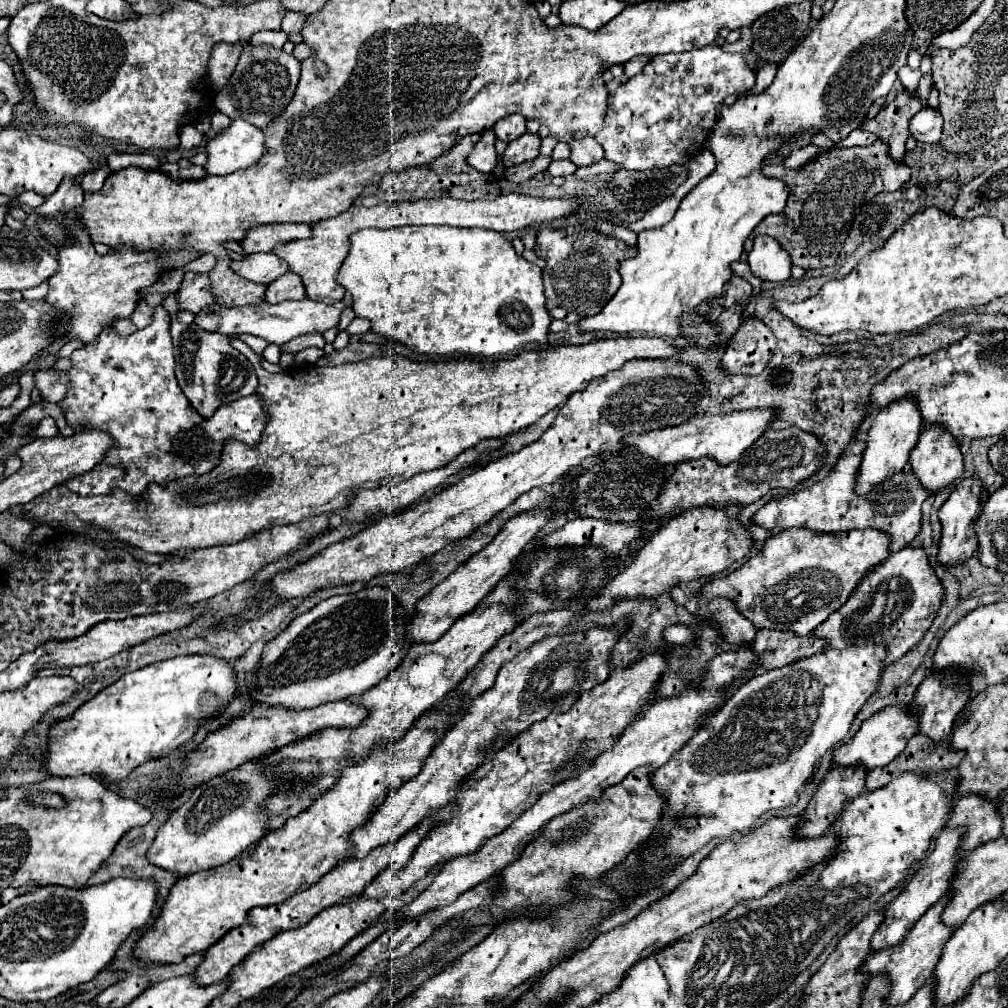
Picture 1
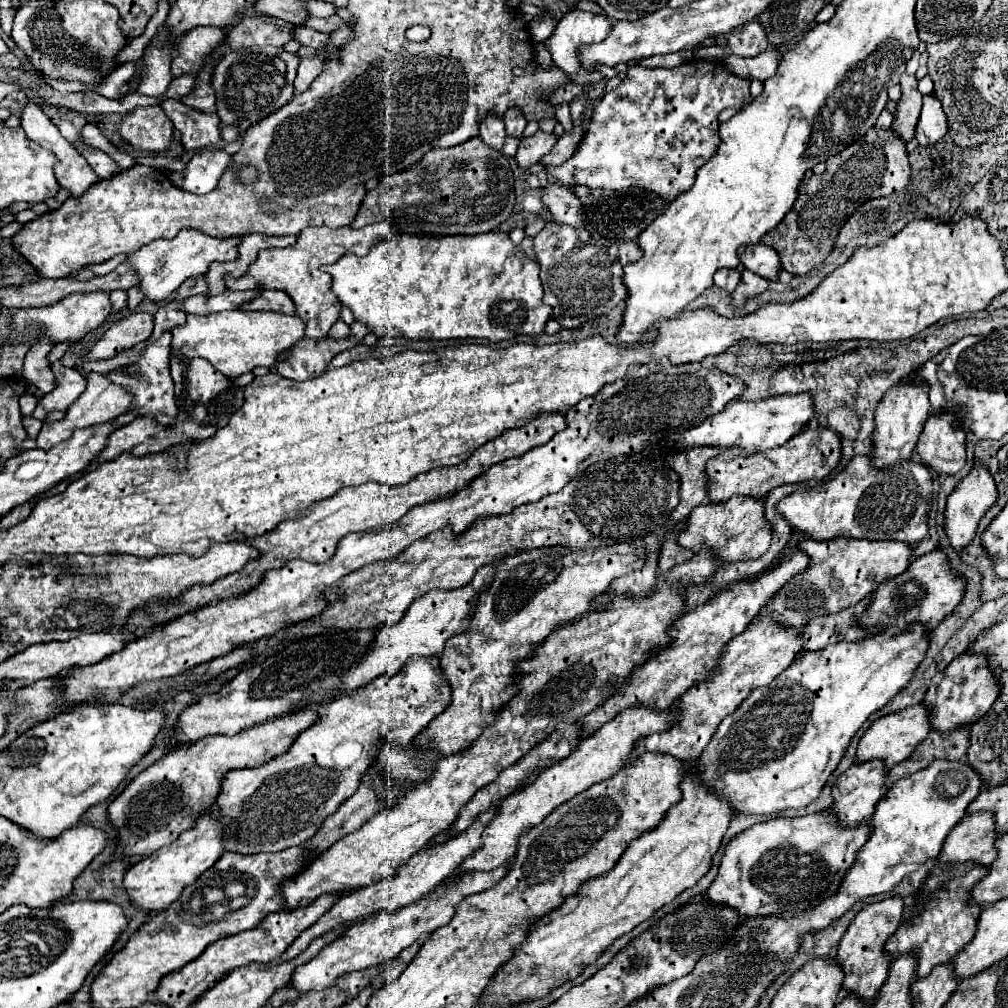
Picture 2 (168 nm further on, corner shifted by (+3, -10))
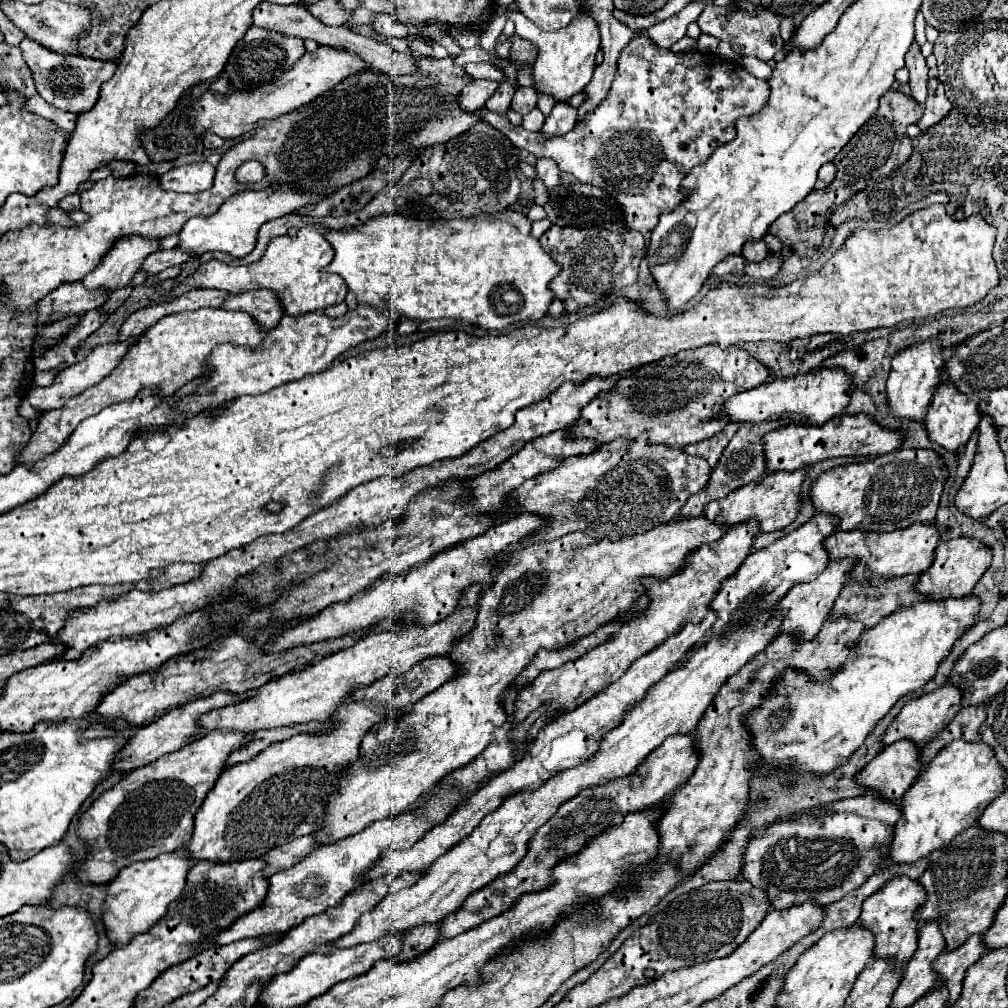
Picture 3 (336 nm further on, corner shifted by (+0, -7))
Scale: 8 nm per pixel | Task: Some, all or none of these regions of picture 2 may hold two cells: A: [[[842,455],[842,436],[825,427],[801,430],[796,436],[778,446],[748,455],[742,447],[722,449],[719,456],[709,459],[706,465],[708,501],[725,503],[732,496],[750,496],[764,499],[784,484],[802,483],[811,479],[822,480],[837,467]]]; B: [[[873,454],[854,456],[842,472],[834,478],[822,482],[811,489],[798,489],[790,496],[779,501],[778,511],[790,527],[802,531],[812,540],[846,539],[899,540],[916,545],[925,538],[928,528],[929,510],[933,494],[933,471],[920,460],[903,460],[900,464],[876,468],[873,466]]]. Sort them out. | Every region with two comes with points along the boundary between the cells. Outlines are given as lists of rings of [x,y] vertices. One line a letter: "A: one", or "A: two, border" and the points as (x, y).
A: one
B: one

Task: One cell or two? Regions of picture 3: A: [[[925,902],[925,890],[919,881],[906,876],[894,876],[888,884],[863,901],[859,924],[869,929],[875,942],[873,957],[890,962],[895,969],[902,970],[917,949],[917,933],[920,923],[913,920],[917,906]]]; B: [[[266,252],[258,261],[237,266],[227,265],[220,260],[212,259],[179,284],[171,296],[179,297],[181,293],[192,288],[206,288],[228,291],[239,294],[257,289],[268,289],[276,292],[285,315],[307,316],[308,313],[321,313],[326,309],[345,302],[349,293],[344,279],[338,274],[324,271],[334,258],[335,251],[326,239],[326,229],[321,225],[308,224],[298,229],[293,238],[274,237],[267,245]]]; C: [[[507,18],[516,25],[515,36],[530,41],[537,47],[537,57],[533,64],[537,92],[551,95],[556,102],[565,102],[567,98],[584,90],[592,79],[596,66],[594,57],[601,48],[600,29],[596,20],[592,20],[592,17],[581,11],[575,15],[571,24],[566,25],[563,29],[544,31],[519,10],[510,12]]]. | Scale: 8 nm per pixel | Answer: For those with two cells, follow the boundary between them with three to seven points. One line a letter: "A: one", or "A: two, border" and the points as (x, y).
A: one
B: one
C: one

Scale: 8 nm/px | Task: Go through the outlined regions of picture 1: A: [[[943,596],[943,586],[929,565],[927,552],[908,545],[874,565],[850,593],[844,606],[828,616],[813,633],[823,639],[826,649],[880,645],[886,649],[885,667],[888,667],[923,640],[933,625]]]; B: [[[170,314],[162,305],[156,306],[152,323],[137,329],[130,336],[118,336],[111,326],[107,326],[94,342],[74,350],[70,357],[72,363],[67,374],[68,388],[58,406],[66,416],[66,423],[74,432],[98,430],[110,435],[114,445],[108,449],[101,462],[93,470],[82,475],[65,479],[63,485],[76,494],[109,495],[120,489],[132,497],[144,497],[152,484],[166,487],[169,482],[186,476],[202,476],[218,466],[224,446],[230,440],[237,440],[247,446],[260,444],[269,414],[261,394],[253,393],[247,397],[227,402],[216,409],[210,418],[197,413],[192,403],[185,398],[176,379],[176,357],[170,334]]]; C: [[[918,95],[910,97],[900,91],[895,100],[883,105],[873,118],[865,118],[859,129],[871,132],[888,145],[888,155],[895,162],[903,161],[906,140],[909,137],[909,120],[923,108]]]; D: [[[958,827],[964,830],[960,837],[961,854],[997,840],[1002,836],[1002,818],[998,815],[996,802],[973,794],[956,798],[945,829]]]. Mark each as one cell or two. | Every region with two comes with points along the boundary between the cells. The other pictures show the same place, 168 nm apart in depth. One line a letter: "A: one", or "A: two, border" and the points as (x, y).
A: one
B: one
C: one
D: one

